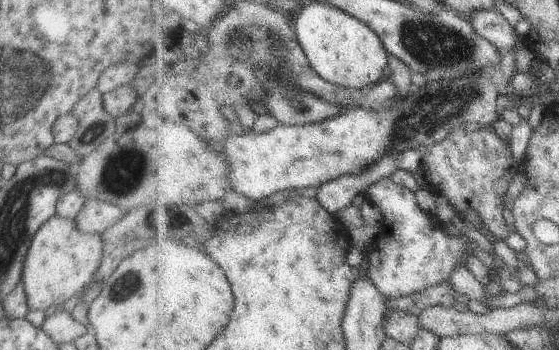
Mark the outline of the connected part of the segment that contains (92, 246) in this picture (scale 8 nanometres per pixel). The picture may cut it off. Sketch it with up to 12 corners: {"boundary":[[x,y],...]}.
{"boundary":[[58,214],[21,272],[29,310],[82,294],[104,242]]}

